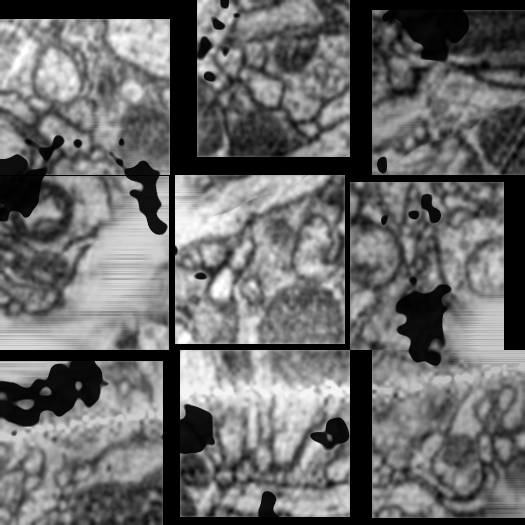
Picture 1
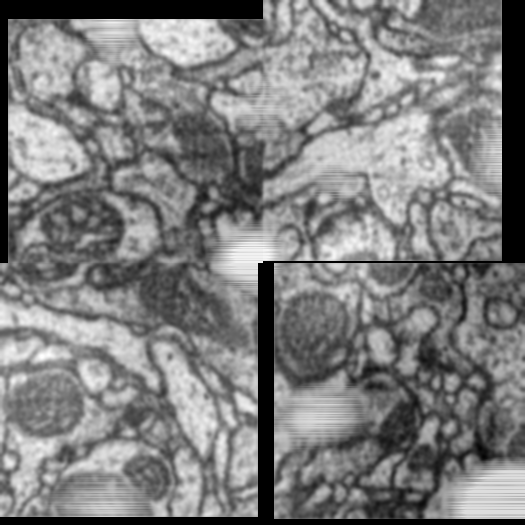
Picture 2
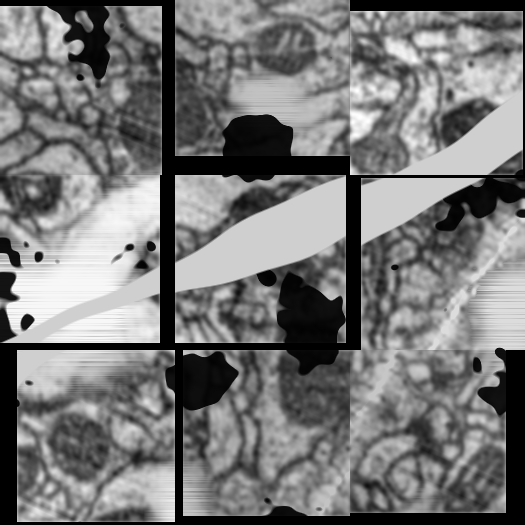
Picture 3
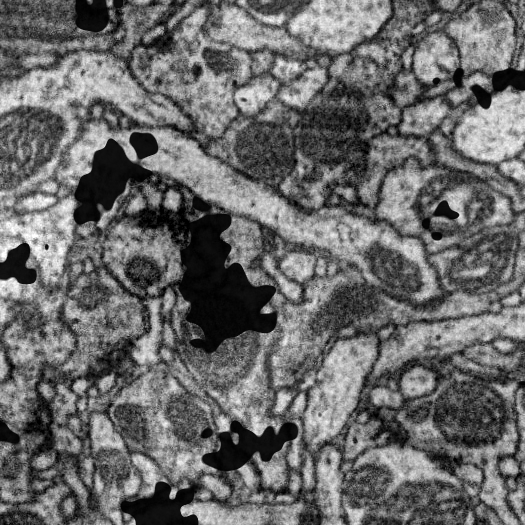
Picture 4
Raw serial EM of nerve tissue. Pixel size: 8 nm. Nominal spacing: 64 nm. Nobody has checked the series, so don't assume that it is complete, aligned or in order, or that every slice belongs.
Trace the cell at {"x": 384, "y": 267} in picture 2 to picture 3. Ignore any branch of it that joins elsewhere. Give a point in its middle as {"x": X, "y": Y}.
{"x": 416, "y": 284}

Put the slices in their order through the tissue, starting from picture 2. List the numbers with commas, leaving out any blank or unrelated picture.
2, 4, 1, 3

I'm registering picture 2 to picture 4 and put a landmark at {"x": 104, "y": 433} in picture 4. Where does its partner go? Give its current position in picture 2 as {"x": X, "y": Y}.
{"x": 431, "y": 426}

